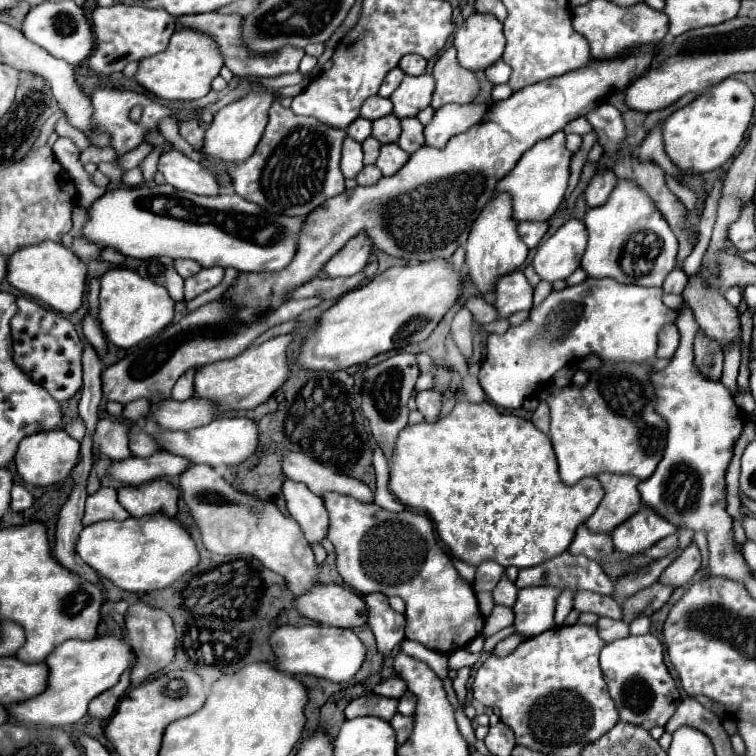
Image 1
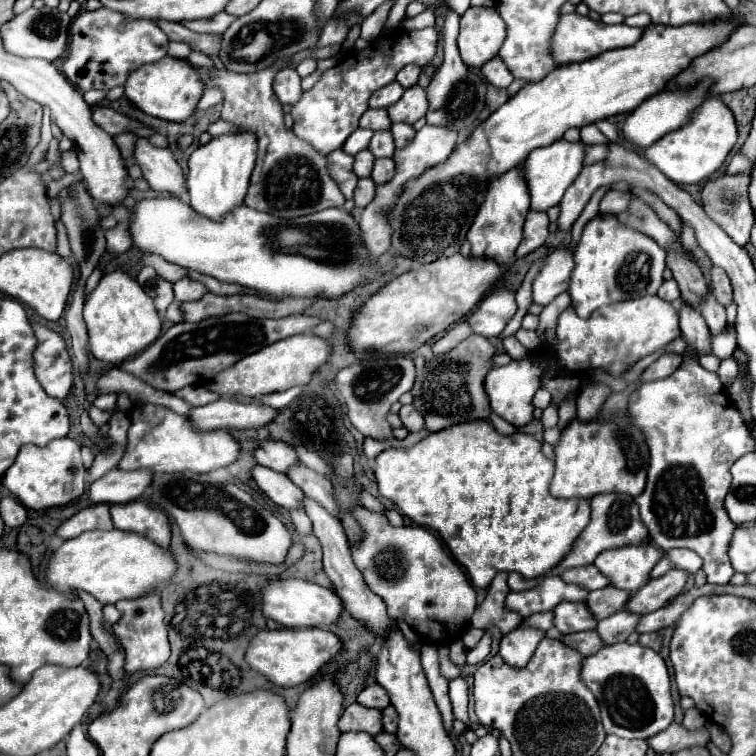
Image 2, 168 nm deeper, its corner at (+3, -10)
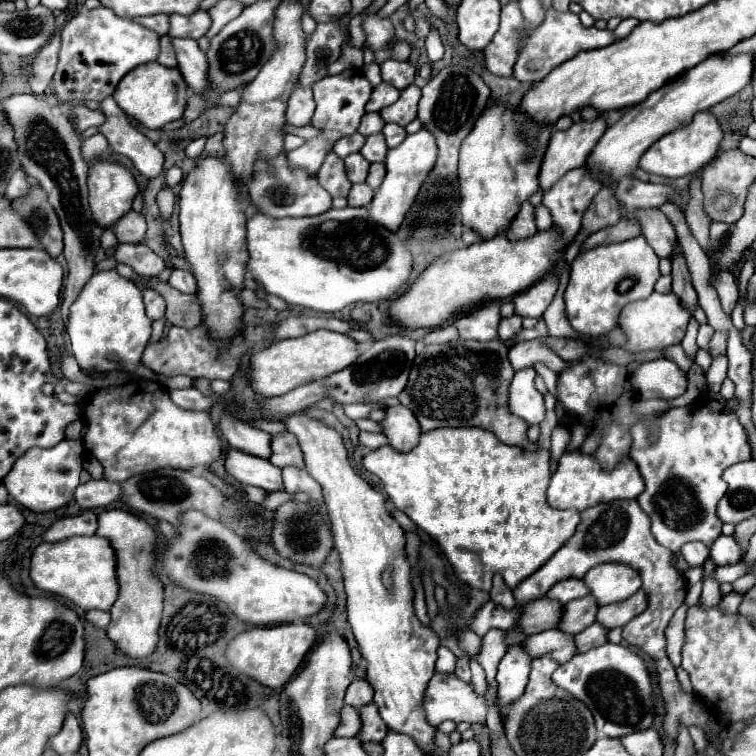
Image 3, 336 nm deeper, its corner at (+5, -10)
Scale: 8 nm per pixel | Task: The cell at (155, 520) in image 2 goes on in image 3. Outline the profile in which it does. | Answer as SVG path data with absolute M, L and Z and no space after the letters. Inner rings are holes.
M110 509L100 513L98 517L98 531L112 541L118 559L118 585L120 593L116 603L112 605L112 621L106 629L108 637L116 643L116 647L134 659L150 657L156 651L158 629L160 629L160 615L162 615L162 599L164 587L162 581L154 573L154 547L156 547L156 533L154 529L138 515L128 513L124 509Z

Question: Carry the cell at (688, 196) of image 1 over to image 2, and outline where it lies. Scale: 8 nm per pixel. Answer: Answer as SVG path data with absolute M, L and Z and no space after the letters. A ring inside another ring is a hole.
M600 120L597 123L598 129L604 134L610 142L616 142L620 138L620 131L616 129L615 125L612 125L607 120Z

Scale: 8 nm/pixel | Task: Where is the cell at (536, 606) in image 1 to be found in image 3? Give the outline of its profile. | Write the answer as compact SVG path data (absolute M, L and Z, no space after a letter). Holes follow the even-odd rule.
M522 643L508 647L504 659L498 665L498 699L500 705L508 705L524 693L530 673L530 655Z

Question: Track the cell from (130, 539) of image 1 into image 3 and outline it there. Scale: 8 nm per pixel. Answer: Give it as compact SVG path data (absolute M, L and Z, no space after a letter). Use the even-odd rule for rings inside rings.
M70 537L58 543L42 543L32 553L30 577L34 585L42 591L62 595L82 607L108 611L118 595L116 583L116 551L112 551L112 543L104 537Z

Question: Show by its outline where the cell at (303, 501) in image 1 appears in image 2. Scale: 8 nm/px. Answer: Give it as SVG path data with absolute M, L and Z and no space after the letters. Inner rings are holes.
M254 465L252 479L266 493L266 497L272 499L276 505L286 509L302 509L304 493L284 473L270 471L268 467L262 467L262 465Z

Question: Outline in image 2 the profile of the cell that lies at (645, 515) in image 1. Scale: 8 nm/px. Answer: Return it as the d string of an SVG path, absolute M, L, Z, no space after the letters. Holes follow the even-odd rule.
M652 543L642 547L620 547L598 555L594 565L602 575L608 577L610 587L634 593L646 585L652 567L662 555L664 551Z

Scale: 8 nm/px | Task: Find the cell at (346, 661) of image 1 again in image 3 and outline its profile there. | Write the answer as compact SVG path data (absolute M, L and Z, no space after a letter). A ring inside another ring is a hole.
M286 623L278 627L254 627L250 631L240 633L228 643L226 649L226 659L234 669L240 673L256 679L258 683L278 689L288 683L288 679L296 673L300 663L304 661L306 653L314 647L316 643L316 629L312 629L306 623Z

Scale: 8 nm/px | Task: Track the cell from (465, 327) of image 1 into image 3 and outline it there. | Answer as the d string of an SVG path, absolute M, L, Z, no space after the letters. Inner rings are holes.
M458 339L424 347L414 359L408 385L398 399L416 415L422 431L440 427L480 427L492 431L502 443L536 449L538 445L526 439L528 425L520 417L514 417L506 407L512 375L514 369L508 361L508 347L500 339L488 343Z

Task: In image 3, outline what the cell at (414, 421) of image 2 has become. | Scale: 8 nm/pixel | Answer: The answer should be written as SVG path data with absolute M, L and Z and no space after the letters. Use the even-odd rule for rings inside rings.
M404 405L388 407L382 427L384 427L384 435L390 441L390 447L394 447L400 453L414 449L420 439L420 425L416 423L412 411L408 411L408 407Z

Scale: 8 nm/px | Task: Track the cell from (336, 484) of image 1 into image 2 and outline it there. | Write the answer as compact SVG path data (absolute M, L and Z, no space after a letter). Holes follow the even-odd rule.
M272 439L260 443L254 449L254 459L256 459L256 463L260 463L264 467L270 467L274 471L280 471L280 473L288 471L290 465L298 463L298 457L288 443L272 441Z

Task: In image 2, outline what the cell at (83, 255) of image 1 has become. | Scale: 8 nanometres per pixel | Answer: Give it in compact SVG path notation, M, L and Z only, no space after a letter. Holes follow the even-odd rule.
M56 221L56 233L58 233L58 247L56 247L56 253L62 255L62 257L70 257L70 245L68 245L66 229L62 227L60 221Z

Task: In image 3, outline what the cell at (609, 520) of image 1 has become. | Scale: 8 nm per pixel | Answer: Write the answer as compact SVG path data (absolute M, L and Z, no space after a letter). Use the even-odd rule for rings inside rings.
M616 499L610 503L600 503L596 507L588 507L582 513L582 521L578 525L578 531L572 539L568 539L566 545L562 545L552 559L542 565L536 573L532 573L528 579L524 579L516 589L514 597L516 601L534 601L542 595L548 593L548 589L568 577L582 579L590 567L606 563L606 561L618 561L618 563L628 563L634 569L642 573L642 589L648 593L648 609L640 613L636 619L632 619L624 627L624 639L646 651L650 657L656 661L656 671L658 671L658 683L662 689L662 695L666 699L666 719L664 719L664 729L670 737L676 737L676 727L678 723L684 723L686 727L700 727L704 729L710 737L710 743L720 749L720 739L718 735L708 731L708 721L710 717L702 711L700 705L694 705L694 697L688 697L676 679L676 671L672 663L666 657L666 637L664 631L668 627L668 621L672 619L674 611L684 603L686 597L686 581L684 575L680 575L672 567L672 551L662 547L652 531L650 531L650 519L640 511L640 505L634 499Z

